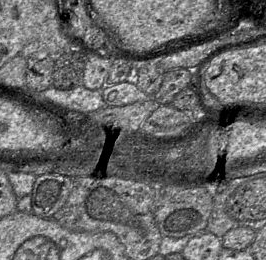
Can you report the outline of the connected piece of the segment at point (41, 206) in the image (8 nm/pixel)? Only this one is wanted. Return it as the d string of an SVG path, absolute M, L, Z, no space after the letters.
M37 176L30 194L33 214L41 218L52 218L66 203L71 189L72 178L68 176Z

